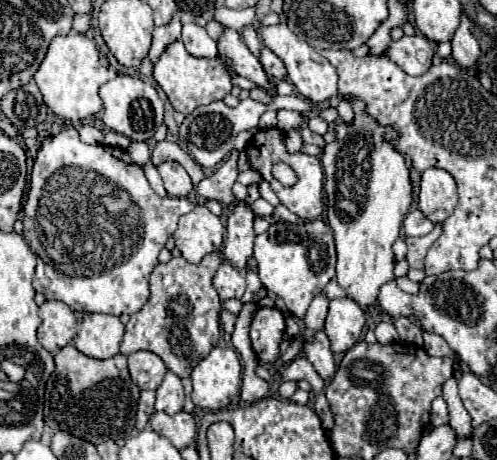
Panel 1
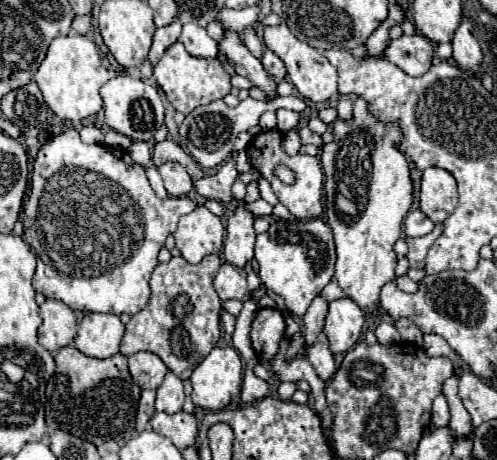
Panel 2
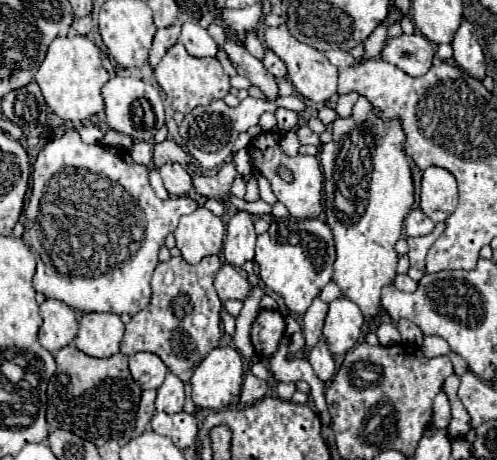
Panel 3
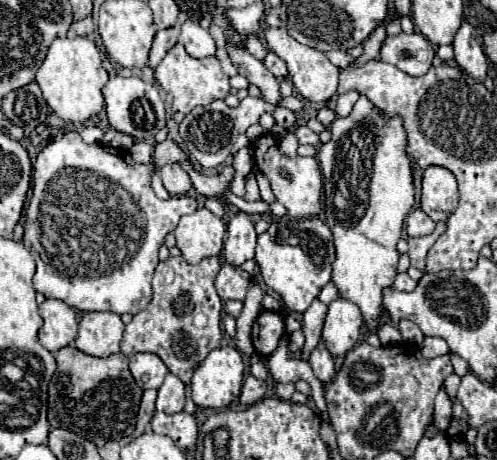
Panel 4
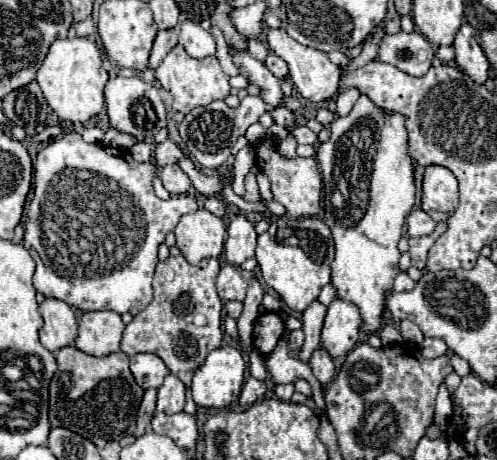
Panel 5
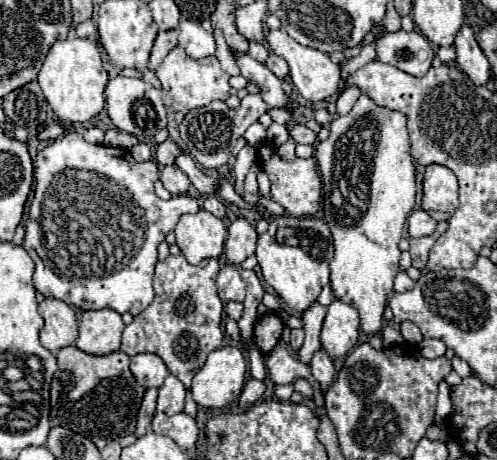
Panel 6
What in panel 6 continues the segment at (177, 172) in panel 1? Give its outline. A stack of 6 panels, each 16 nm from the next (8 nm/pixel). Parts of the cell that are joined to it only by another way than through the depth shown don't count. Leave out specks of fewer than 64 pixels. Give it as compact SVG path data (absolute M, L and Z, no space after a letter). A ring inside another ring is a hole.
M168 164L168 166L164 166L164 170L160 172L160 180L162 180L164 188L166 188L170 194L174 194L174 196L178 196L178 194L186 194L188 188L190 188L190 180L188 180L188 176L186 176L176 164Z

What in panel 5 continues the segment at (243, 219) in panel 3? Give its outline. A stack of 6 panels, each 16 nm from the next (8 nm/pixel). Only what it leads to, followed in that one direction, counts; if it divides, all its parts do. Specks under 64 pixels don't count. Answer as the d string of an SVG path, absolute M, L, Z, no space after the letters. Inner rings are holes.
M236 216L228 226L228 240L224 244L224 254L228 264L240 266L246 258L254 256L256 250L256 230L246 220L246 216Z

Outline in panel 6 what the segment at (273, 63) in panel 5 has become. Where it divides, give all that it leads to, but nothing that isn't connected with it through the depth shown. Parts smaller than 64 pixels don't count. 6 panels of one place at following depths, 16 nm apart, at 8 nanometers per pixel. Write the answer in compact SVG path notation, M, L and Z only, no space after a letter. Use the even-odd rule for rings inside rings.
M270 54L266 66L268 66L278 78L286 78L286 76L288 76L288 64L286 64L286 60L280 58L280 56L276 56L276 54Z

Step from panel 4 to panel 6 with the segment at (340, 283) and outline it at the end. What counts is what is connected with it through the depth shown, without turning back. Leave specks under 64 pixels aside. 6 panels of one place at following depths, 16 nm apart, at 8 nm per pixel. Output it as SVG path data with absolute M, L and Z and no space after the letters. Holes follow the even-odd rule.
M360 94L360 98L356 100L356 104L352 106L352 110L346 116L336 116L330 124L330 136L322 142L316 144L316 152L314 158L318 162L318 170L322 176L322 190L324 190L324 220L332 232L332 240L334 240L334 258L330 260L330 288L334 292L334 298L344 300L346 304L352 304L358 310L360 316L360 330L366 334L378 334L384 326L384 308L388 304L388 296L394 294L394 278L400 272L400 248L398 242L402 240L402 232L404 232L404 224L406 218L410 216L414 204L416 204L416 164L412 162L410 156L410 138L408 138L408 128L406 128L406 116L402 112L392 112L388 108L380 108L368 94Z

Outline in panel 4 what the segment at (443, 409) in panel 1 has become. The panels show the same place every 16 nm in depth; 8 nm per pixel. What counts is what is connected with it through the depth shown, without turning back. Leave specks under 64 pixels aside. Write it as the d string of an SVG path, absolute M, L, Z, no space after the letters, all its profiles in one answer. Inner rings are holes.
M442 386L442 390L436 396L436 406L434 406L434 426L438 426L440 430L446 430L450 426L452 420L452 402L448 398L446 388Z

